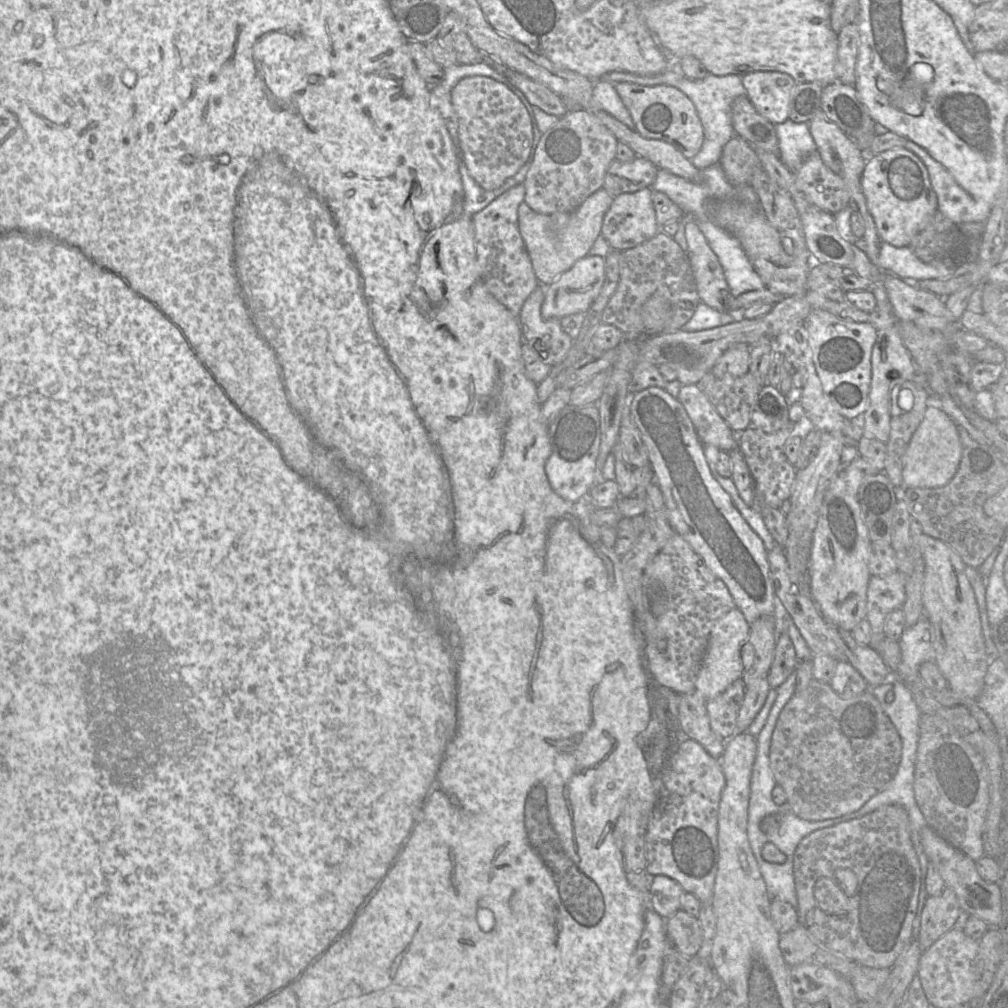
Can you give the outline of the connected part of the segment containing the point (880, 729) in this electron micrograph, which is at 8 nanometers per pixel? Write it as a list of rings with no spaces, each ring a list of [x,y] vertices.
[[[812,678],[807,688],[795,692],[780,712],[771,739],[769,760],[775,781],[784,790],[792,812],[803,820],[821,821],[855,812],[881,792],[896,774],[901,755],[900,736],[869,689],[844,699],[829,683]]]

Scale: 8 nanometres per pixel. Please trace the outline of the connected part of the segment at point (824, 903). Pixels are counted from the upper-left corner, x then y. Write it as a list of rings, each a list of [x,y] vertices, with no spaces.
[[[820,877],[815,882],[814,897],[819,908],[829,915],[846,916],[850,910],[848,896],[826,877]]]

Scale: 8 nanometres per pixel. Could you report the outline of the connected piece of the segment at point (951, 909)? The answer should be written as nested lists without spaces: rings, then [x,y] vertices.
[[[950,888],[939,896],[928,896],[920,913],[918,943],[922,951],[953,929],[961,913],[957,898]]]

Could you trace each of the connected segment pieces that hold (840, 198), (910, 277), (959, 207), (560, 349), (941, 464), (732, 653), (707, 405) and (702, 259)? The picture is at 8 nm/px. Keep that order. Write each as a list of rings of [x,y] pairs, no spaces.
[[[814,151],[794,173],[797,187],[817,208],[836,214],[848,206],[849,192],[843,179],[832,172]]]
[[[882,242],[876,267],[905,281],[947,279],[954,273],[956,266],[943,263],[924,263],[908,247],[897,248]]]
[[[907,141],[906,150],[914,153],[926,166],[931,186],[937,196],[937,213],[955,224],[985,222],[992,206],[975,200],[953,178],[949,171],[921,146]]]
[[[539,284],[525,300],[518,322],[522,344],[530,347],[540,361],[555,367],[565,360],[574,340],[562,329],[560,319],[542,317],[544,298],[545,286]]]
[[[928,406],[903,457],[903,486],[939,488],[947,485],[958,469],[961,453],[962,448],[956,423],[943,410]]]
[[[737,607],[714,623],[709,635],[706,654],[695,682],[695,691],[707,701],[722,694],[729,685],[742,676],[744,666],[741,658],[741,649],[748,641],[749,632],[750,625]]]
[[[696,384],[682,385],[677,399],[684,406],[704,445],[715,446],[719,452],[738,450],[739,443],[734,431]]]
[[[694,220],[684,224],[687,241],[687,254],[695,278],[696,287],[701,303],[706,304],[719,312],[726,310],[727,304],[733,298],[727,284],[723,268],[717,255],[710,247],[705,235]]]

